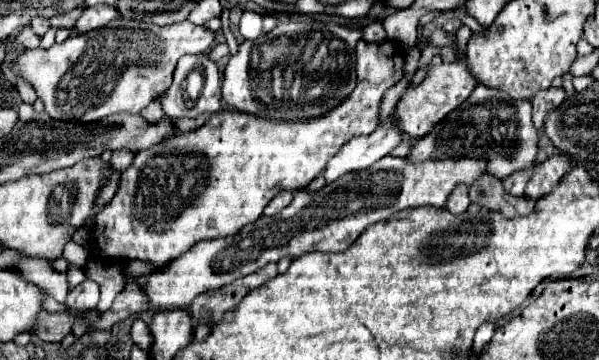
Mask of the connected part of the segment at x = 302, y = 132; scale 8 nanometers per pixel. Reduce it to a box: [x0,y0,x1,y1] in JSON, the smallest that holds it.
[90,40,404,268]

